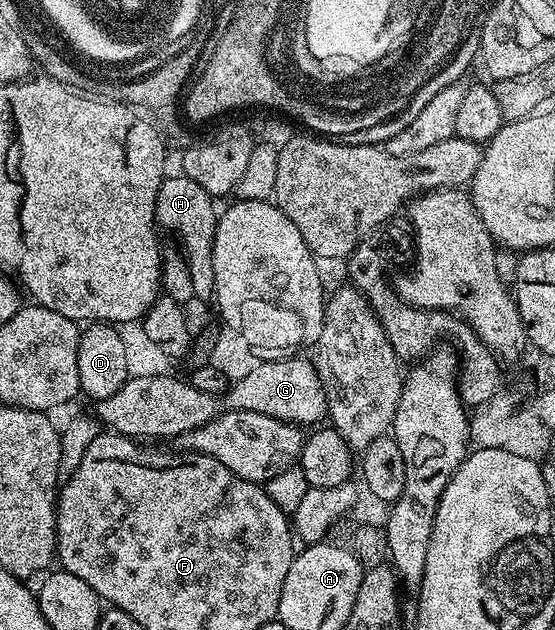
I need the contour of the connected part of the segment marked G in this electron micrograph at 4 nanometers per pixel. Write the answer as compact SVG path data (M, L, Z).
M304 355L279 358L276 361L259 360L254 371L237 380L234 387L236 397L240 400L237 401L239 408L258 411L258 415L270 415L301 427L319 426L328 416L328 400L319 371Z

